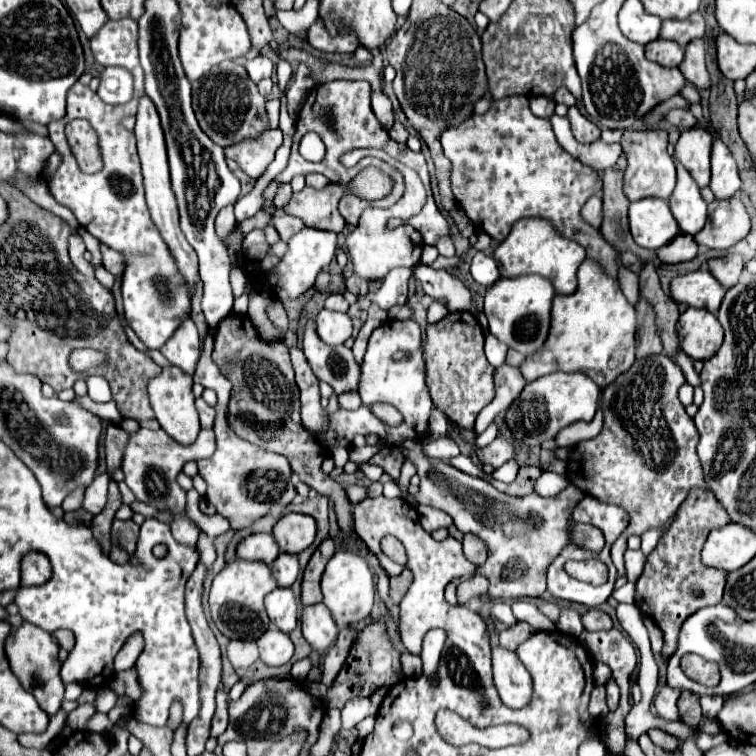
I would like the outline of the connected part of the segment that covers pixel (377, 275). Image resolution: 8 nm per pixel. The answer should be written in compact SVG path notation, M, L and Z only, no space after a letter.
M359 219L357 229L347 235L345 247L353 264L354 273L359 277L365 277L365 279L383 279L393 267L413 267L413 265L417 265L421 261L423 239L411 225L401 225L401 227L389 229L387 225L361 225L361 219Z

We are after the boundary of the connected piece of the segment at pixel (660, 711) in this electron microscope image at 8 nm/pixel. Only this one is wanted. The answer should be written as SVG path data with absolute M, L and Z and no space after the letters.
M663 685L661 691L655 695L655 701L653 701L653 705L657 709L657 715L661 719L667 719L667 721L679 721L677 699L679 699L679 691L667 689L667 685Z

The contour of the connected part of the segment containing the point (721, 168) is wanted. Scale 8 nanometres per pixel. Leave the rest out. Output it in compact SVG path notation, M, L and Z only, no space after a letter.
M717 137L711 151L711 191L715 199L729 199L741 189L737 163L727 145Z

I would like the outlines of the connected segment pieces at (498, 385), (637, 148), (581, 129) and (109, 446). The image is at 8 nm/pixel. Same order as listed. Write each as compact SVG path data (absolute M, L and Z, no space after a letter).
M503 365L495 369L495 399L479 413L475 429L477 433L483 433L485 427L499 415L503 417L507 409L513 405L513 401L519 397L519 393L525 389L527 381L521 377L521 371L517 367Z
M645 129L645 131L623 131L621 147L627 153L627 169L623 179L623 191L629 201L645 199L645 197L659 197L669 199L675 189L675 165L667 153L667 131L663 129Z
M569 107L567 119L571 121L573 137L575 137L579 143L593 143L593 141L599 139L601 129L599 129L595 123L591 123L587 117L583 117L577 107Z
M109 423L105 429L105 457L107 457L107 467L119 467L121 457L123 457L123 445L127 443L127 433L119 427Z

